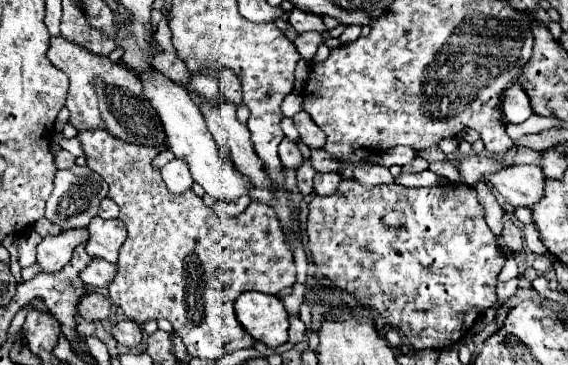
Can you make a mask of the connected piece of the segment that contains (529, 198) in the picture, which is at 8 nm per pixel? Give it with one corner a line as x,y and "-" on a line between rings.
510,165
486,177
494,189
514,207
530,207
542,199
546,177
538,165

